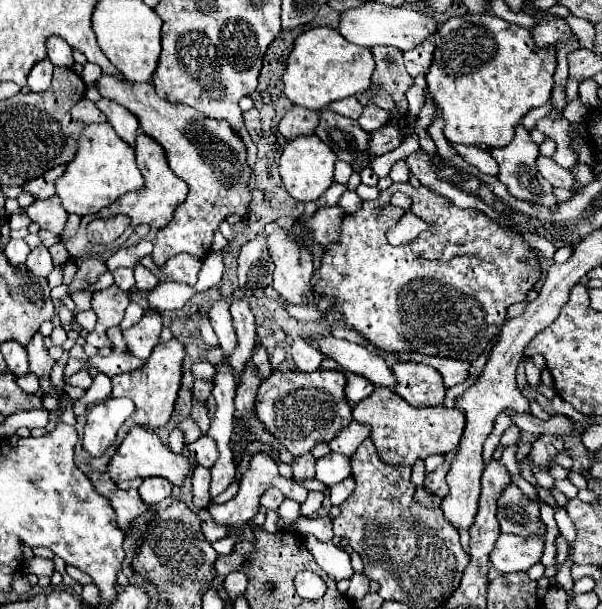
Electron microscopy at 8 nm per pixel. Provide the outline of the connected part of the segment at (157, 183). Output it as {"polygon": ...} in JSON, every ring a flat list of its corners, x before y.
{"polygon":[[138,132,134,150,136,150,138,168,140,168,140,172,142,172,142,176,144,176,144,180,146,180,146,182,144,182,144,188,138,190,138,192,130,192,130,194,120,196,116,202,112,202,110,206,102,208,102,210,100,210,98,214,94,214,94,216,82,218,82,224,80,224,78,234,66,244,66,250,68,250,72,256,80,256,80,240,82,240,84,234,86,234,86,232,84,232,84,230,86,230,86,224,88,224,90,220,94,220,94,218,110,218,110,216,116,216,116,214,126,214,126,216,130,216,130,220,132,220,132,222,130,222,130,228,127,228,113,244,114,249,119,249,129,239,138,224,146,224,146,226,150,226,150,228,164,228,164,226,168,224,168,220,172,218,172,212,176,210,176,206,186,200,188,184,186,184,182,178,178,178,178,176,170,170,168,160,166,160,166,152,164,152,164,148,162,148,154,138,150,138,150,136,144,134,144,132]]}

